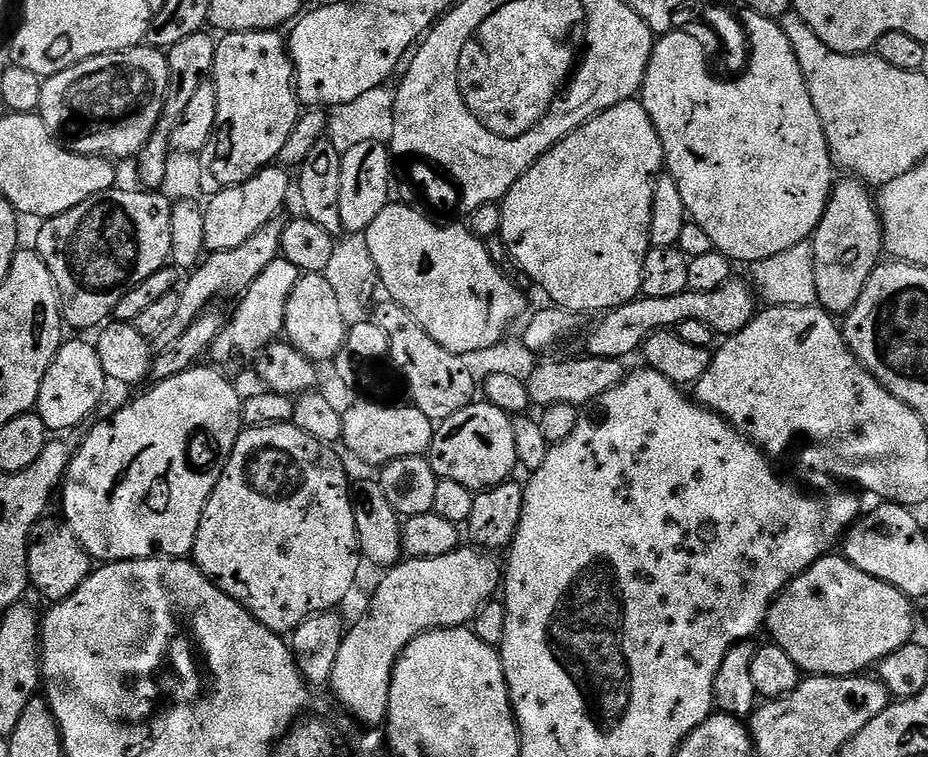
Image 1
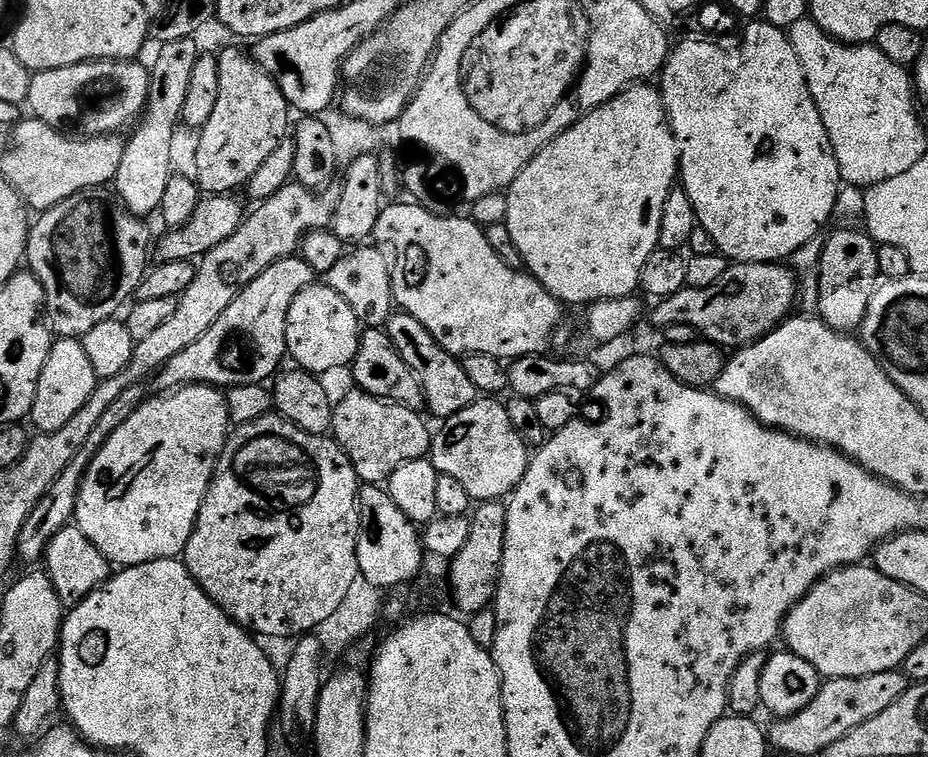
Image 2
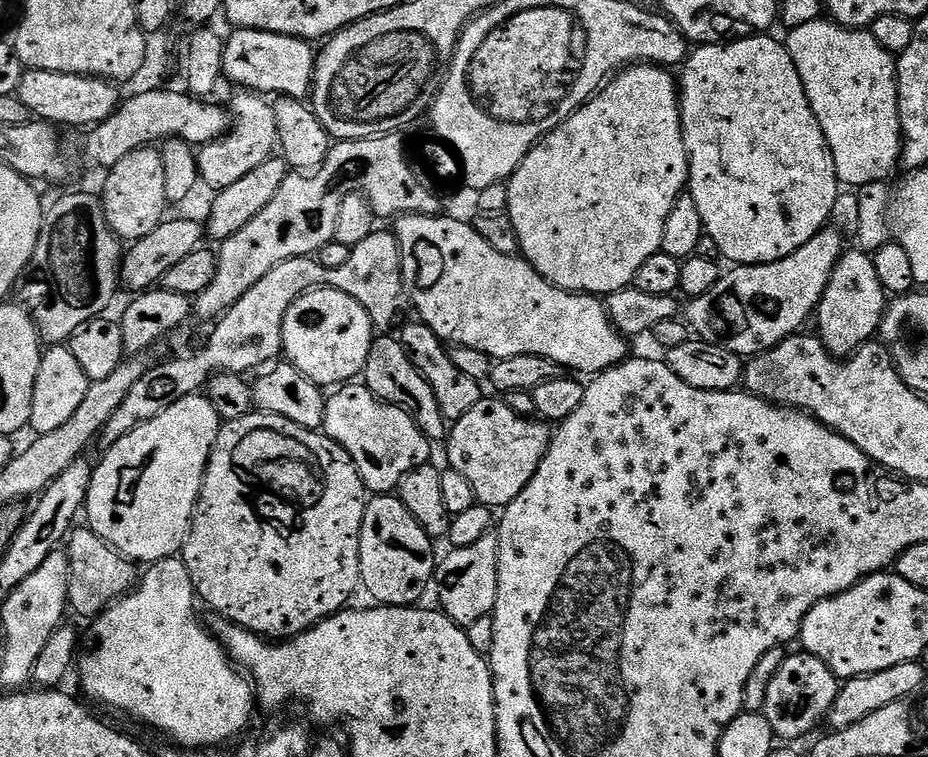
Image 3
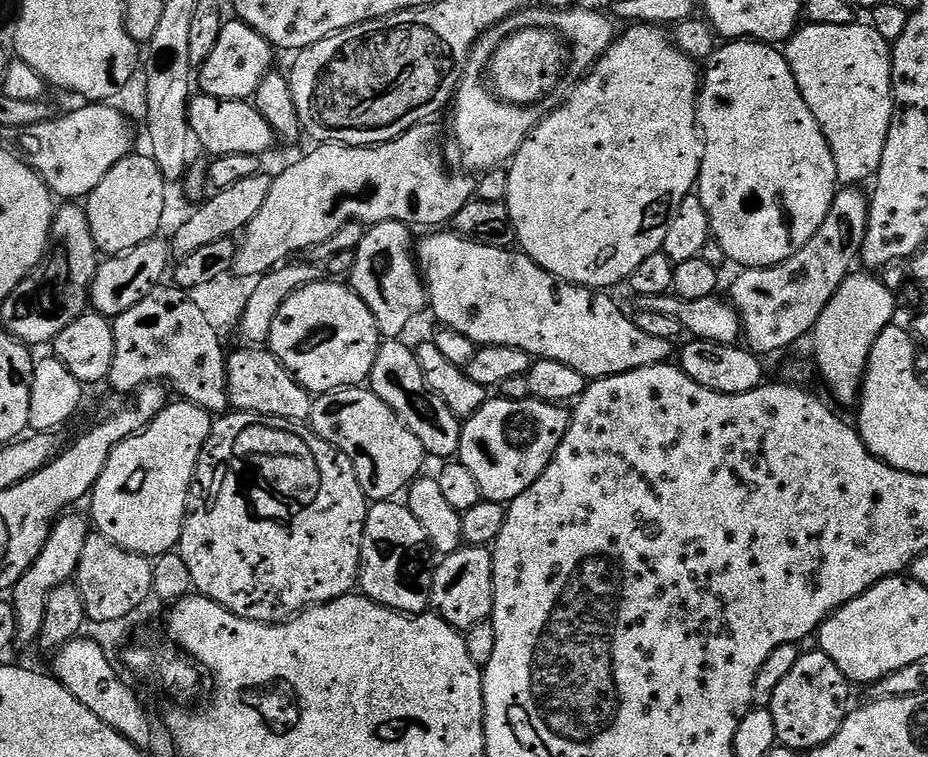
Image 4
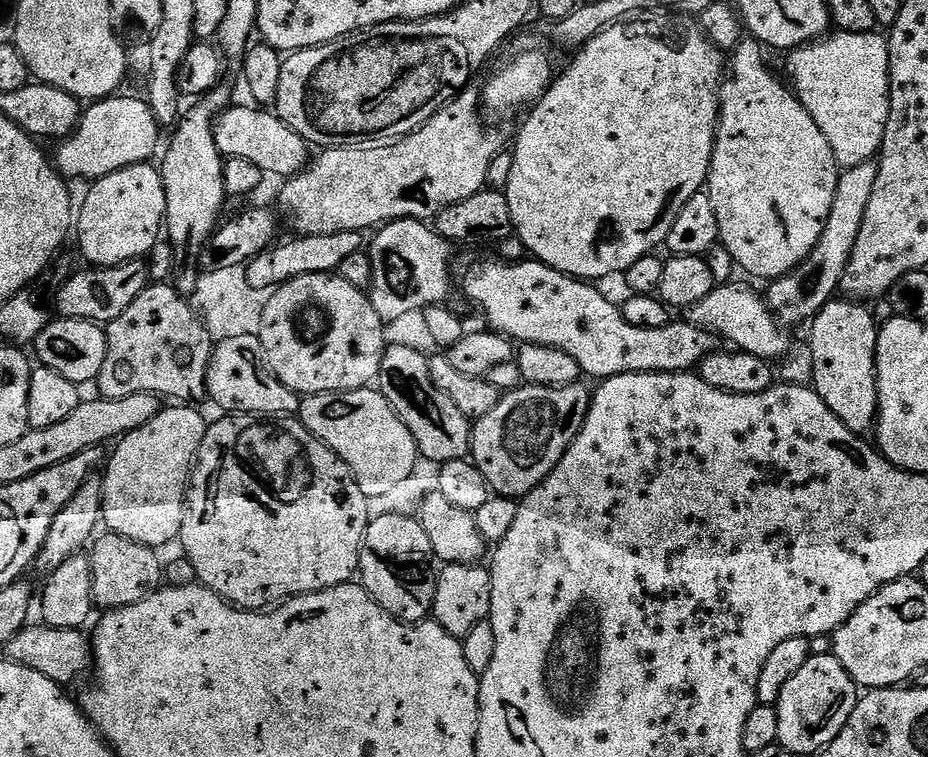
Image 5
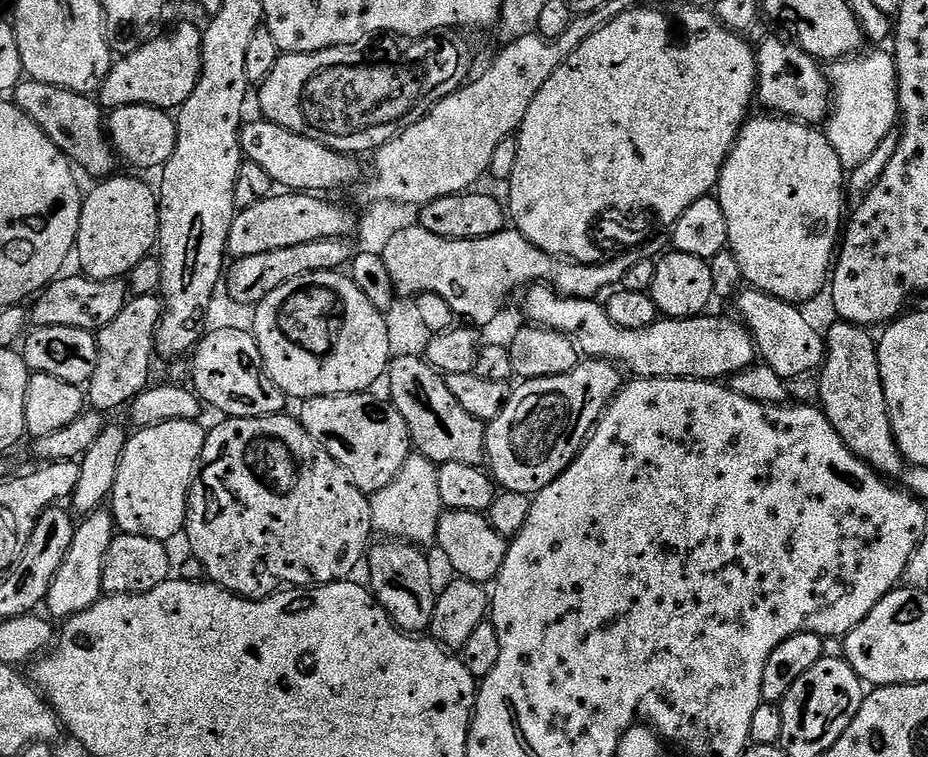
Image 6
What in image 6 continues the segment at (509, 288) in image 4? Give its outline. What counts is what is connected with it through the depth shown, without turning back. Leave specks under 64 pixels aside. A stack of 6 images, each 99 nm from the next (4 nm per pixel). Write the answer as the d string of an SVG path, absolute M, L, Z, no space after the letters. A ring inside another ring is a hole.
M544 282L531 285L523 296L524 312L535 327L566 334L585 357L606 360L624 370L629 368L631 375L636 378L720 382L731 378L736 372L744 371L758 356L751 334L736 318L719 320L709 314L687 320L658 318L642 330L626 330L610 322L607 307L603 303L595 299L579 300L577 296L561 296L555 288Z

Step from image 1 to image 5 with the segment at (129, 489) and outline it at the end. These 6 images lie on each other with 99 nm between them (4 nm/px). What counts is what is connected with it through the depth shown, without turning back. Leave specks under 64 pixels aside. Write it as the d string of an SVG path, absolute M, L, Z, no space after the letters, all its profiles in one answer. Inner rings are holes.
M161 407L160 413L150 418L146 426L138 426L138 430L121 436L113 447L117 448L107 457L108 473L102 476L102 520L107 531L157 550L180 535L194 461L208 429L203 414L192 409L195 407L176 407L180 408Z

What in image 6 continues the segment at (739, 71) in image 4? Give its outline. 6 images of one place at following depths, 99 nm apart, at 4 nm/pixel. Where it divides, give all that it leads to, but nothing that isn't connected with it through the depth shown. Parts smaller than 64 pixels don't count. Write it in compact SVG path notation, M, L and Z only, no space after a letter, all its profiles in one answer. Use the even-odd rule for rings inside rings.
M776 114L764 115L768 116L753 115L740 129L740 136L736 139L736 145L730 150L730 154L720 171L718 199L722 206L722 214L726 214L727 251L732 252L734 258L738 258L738 266L742 266L744 279L751 287L771 296L777 296L779 300L787 300L789 304L799 305L800 300L812 300L823 288L825 291L826 285L829 283L830 273L834 267L834 257L838 252L838 241L842 236L842 221L846 216L846 208L844 212L846 170L842 166L838 154L834 154L834 146L830 146L827 135L819 127L802 124L799 120L781 118Z

